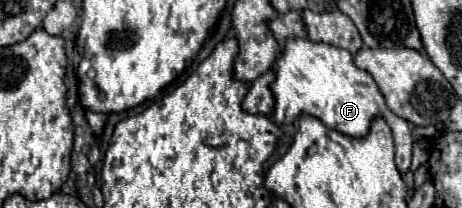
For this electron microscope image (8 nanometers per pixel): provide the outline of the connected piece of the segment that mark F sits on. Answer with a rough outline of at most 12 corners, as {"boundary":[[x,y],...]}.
{"boundary":[[286,40],[276,60],[274,120],[310,114],[364,138],[372,118],[410,168],[410,124],[388,110],[348,50]]}

